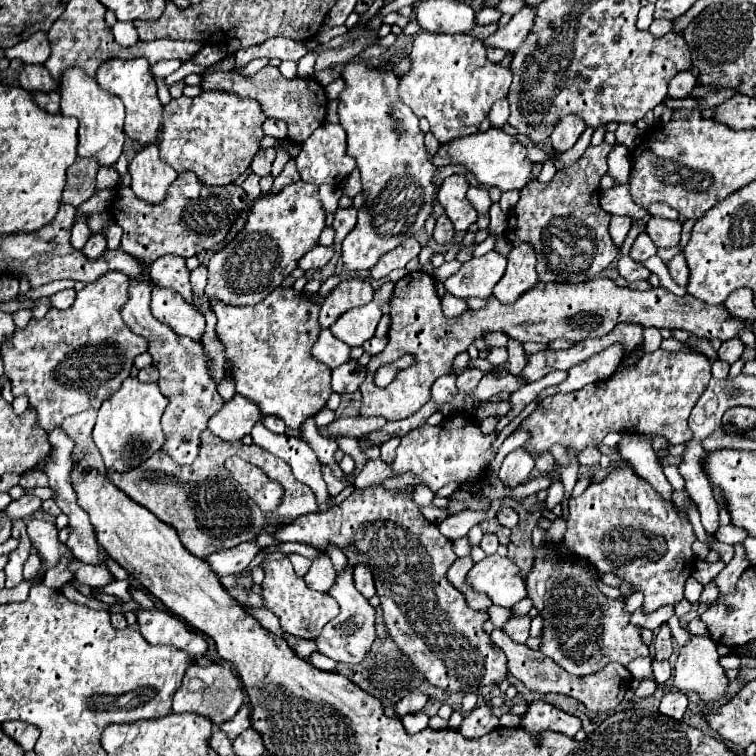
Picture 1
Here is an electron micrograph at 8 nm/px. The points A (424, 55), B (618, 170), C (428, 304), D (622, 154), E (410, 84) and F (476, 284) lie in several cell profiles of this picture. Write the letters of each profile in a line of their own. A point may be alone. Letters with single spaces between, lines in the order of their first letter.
A E
B D
C
F

